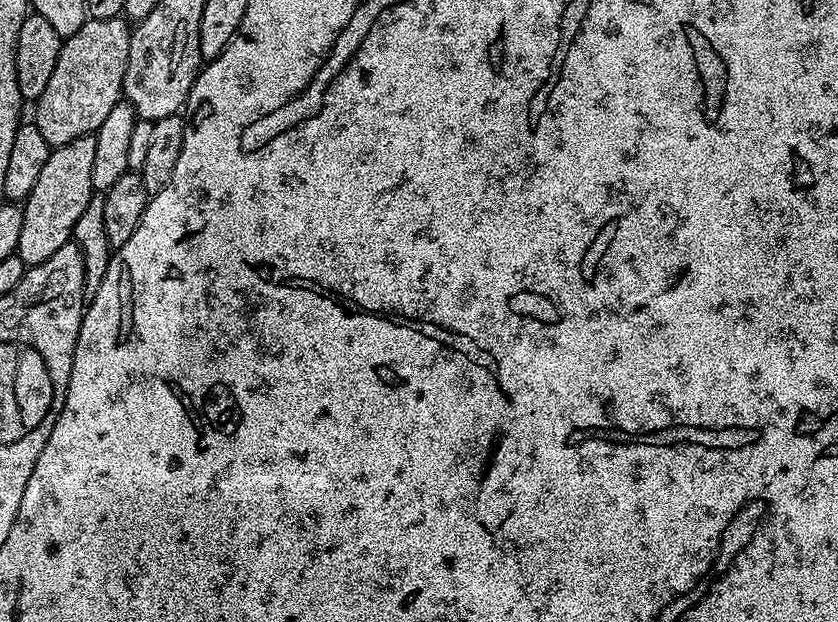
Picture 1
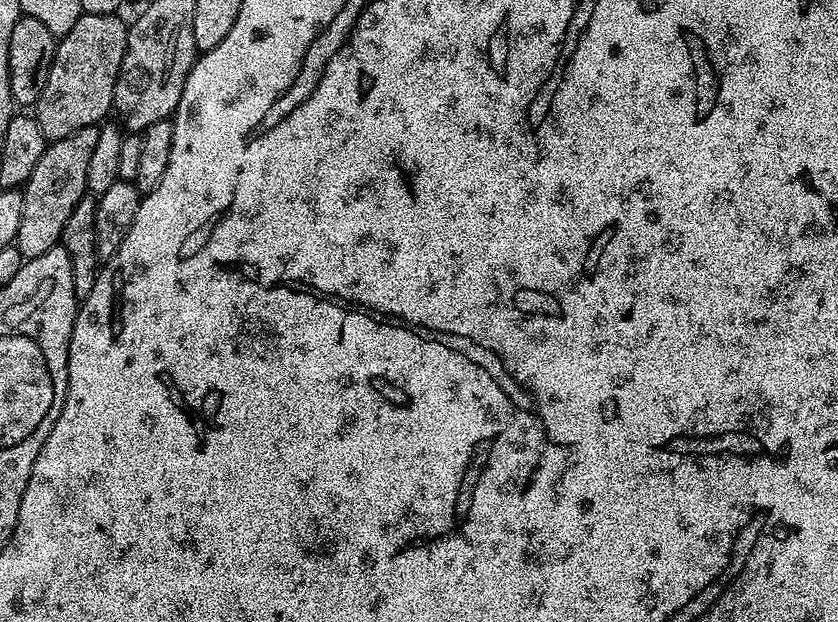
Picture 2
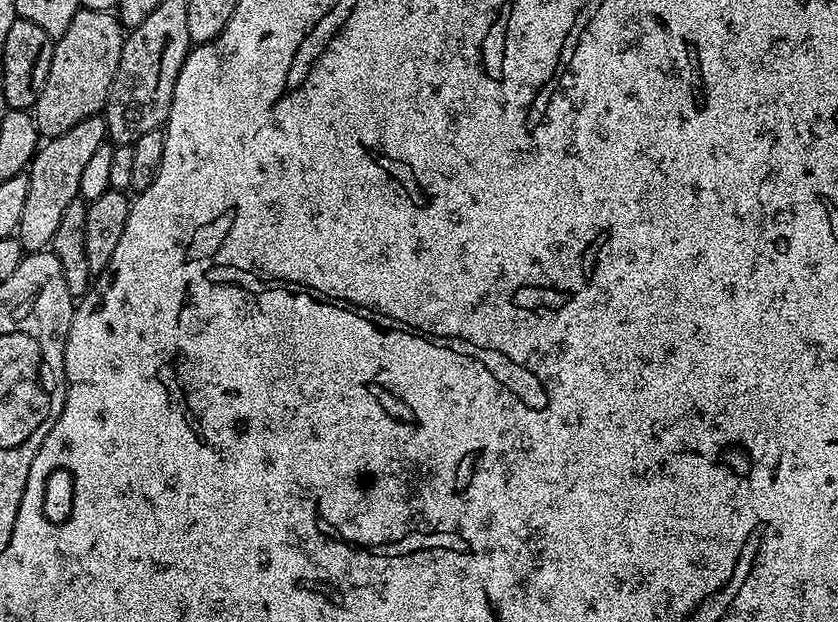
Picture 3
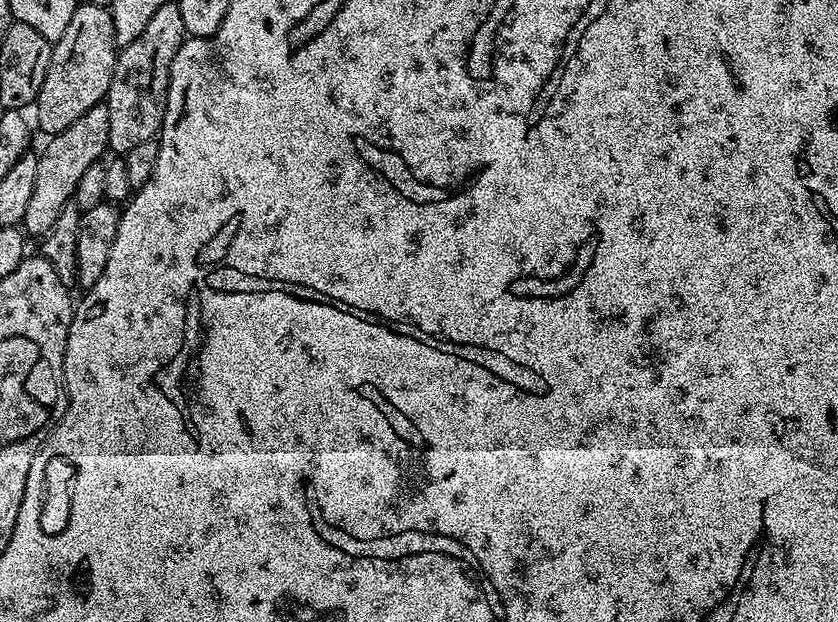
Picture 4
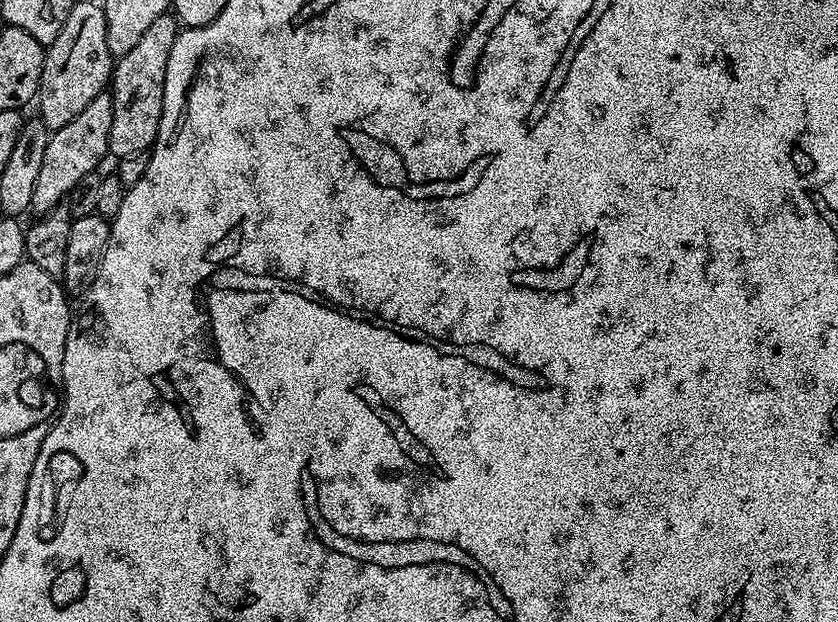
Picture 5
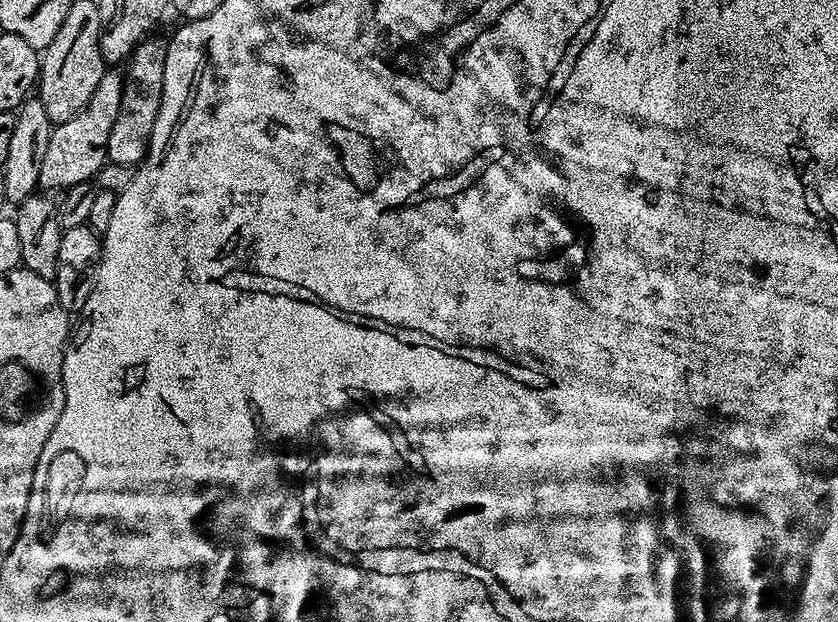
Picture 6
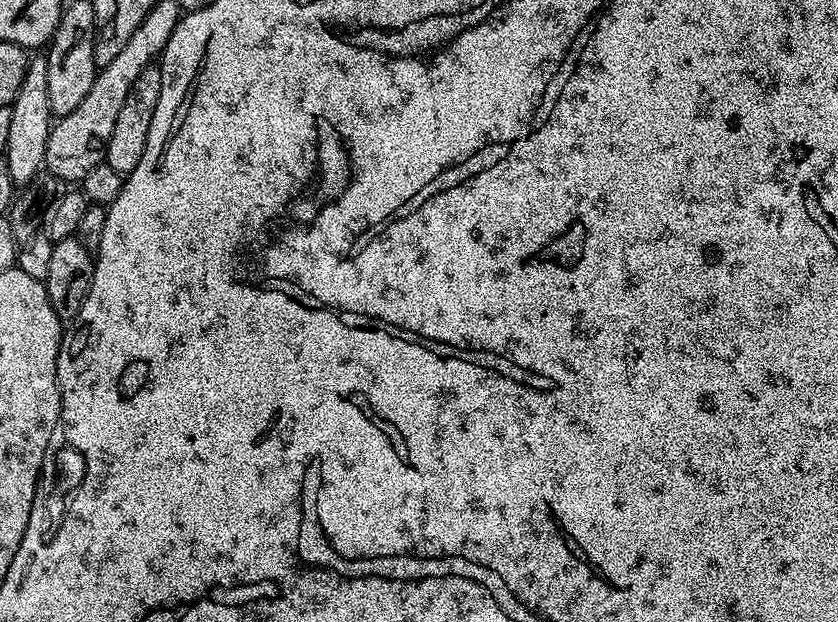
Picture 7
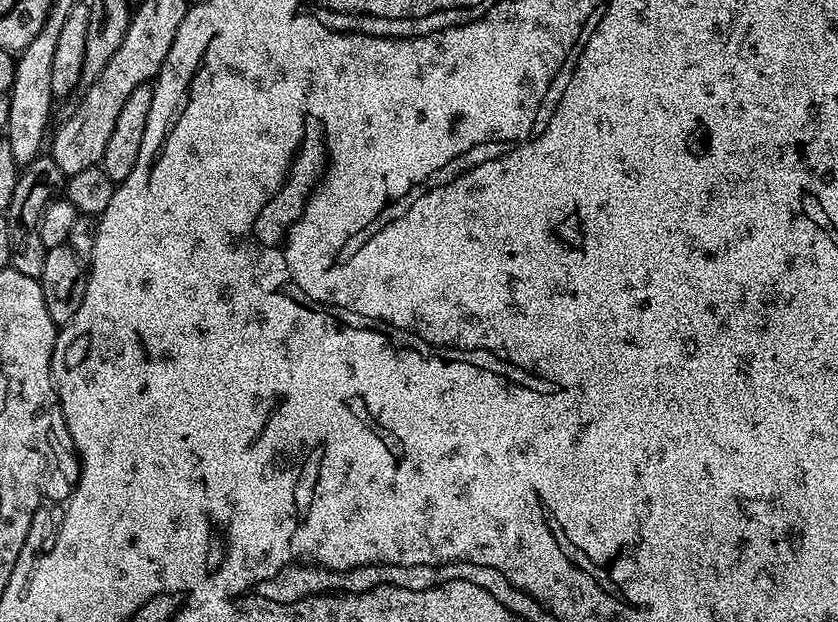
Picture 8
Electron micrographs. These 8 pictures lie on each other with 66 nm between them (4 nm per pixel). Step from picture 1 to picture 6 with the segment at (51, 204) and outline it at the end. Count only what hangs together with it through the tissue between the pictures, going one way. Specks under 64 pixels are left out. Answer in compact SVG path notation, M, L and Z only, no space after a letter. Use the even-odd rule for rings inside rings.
M105 71L102 82L94 89L90 102L66 122L55 125L42 158L40 188L44 190L63 190L70 186L87 184L100 172L108 160L110 130L118 122L118 106L122 106L122 86L124 77L119 71Z

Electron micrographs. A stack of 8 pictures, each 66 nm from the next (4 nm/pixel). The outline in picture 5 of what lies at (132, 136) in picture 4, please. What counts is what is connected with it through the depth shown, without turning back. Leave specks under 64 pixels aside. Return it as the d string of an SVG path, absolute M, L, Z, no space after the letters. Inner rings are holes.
M165 14L147 28L146 34L130 54L119 57L112 69L110 91L114 102L114 122L110 126L109 153L119 158L148 152L156 142L158 126L162 118L166 61L170 58L170 46L174 46L178 21L175 15Z

